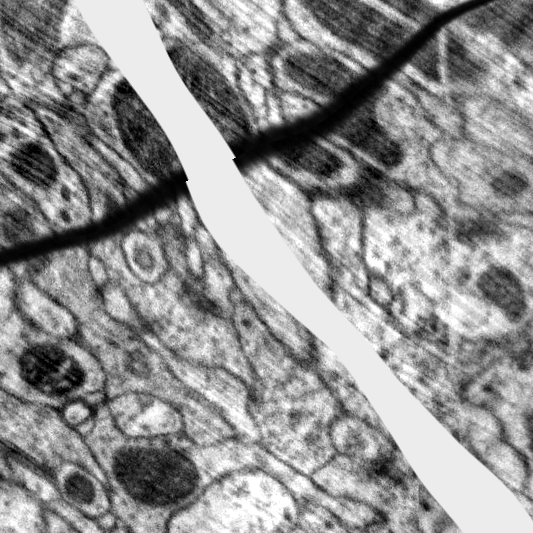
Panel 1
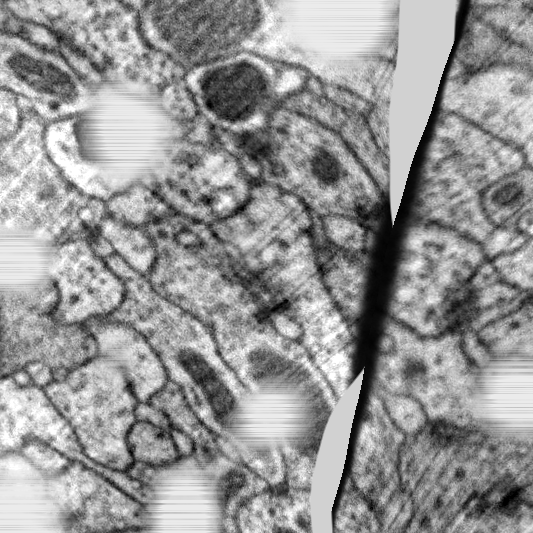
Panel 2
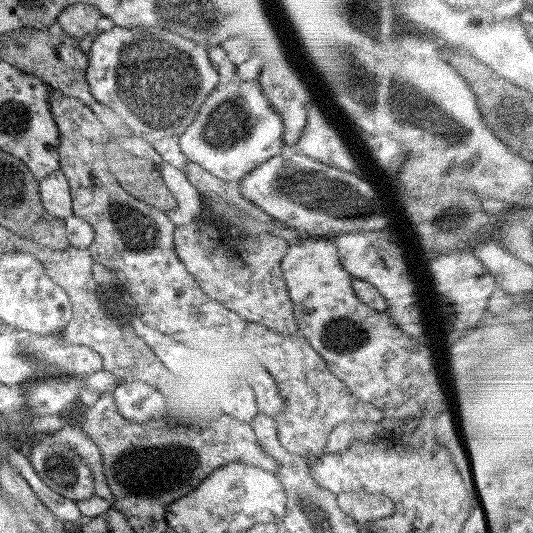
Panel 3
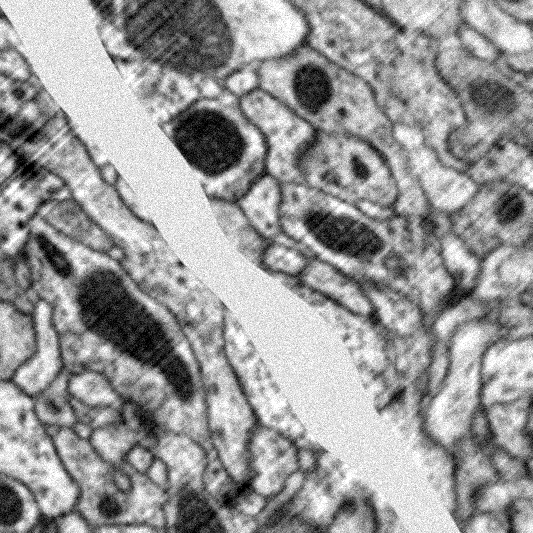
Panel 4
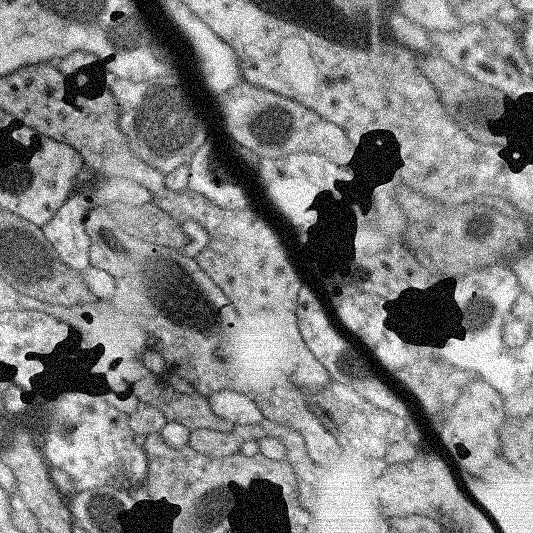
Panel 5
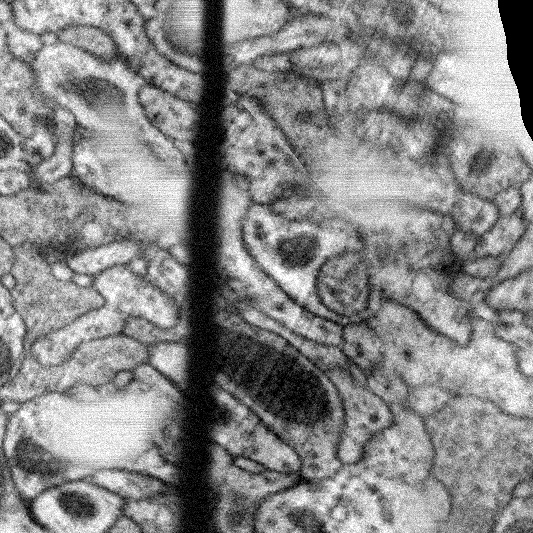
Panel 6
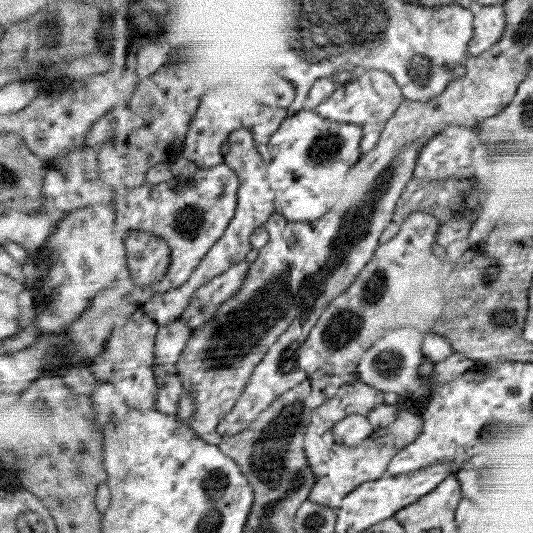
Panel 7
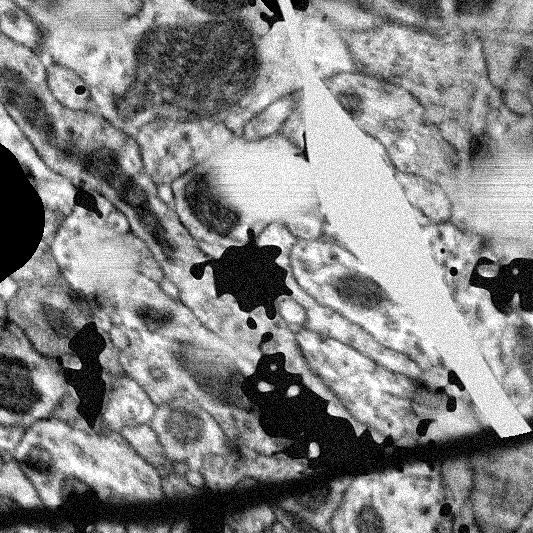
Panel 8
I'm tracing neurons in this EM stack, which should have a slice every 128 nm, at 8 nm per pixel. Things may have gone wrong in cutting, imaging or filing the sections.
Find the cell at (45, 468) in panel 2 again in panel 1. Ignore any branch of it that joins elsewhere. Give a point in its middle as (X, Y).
(249, 506)

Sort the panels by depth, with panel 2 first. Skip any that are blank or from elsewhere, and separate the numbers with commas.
2, 6, 7, 8, 4, 5, 3, 1

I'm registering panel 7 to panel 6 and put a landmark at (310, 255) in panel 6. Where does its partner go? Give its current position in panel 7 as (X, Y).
(173, 227)

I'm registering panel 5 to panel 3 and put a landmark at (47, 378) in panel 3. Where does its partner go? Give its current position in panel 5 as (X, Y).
(86, 429)

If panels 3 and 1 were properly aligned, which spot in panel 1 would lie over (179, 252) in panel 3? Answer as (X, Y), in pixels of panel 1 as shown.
(169, 248)

